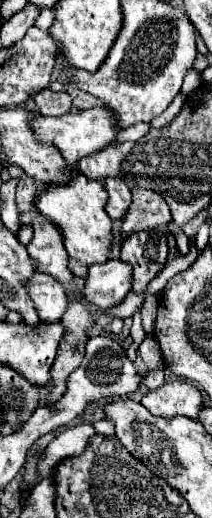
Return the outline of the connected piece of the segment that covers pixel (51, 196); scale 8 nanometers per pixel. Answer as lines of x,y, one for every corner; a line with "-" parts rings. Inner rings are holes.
79,171
67,183
47,183
35,197
37,211
55,225
63,235
63,245
69,253
69,269
73,275
85,279
87,267
109,259
111,249
111,219
105,213
107,191
103,181
89,181

